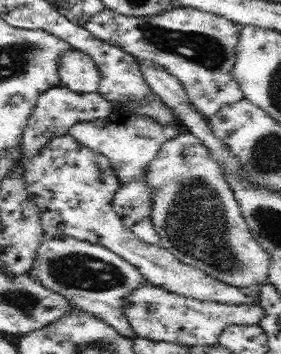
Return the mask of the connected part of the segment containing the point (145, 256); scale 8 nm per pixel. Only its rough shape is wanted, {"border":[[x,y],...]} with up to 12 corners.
{"border":[[72,135],[26,179],[47,236],[105,245],[150,286],[228,306],[234,287],[140,239],[112,207],[119,177]]}

